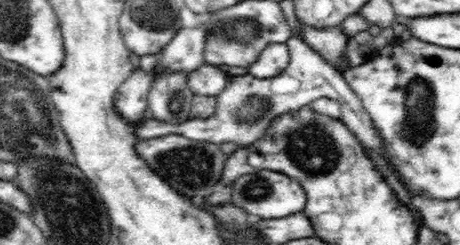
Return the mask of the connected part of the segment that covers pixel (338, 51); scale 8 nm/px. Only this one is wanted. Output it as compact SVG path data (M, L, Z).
M300 23L302 39L307 42L325 60L336 67L337 71L347 71L347 56L345 51L352 41L343 33L340 25L315 29L310 25Z

